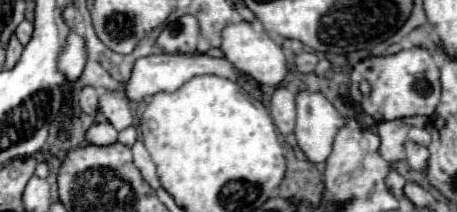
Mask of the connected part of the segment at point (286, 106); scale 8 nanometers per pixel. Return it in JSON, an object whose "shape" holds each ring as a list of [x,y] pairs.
{"shape":[[[277,87],[271,97],[271,117],[281,135],[289,135],[295,129],[295,95],[285,87]]]}

